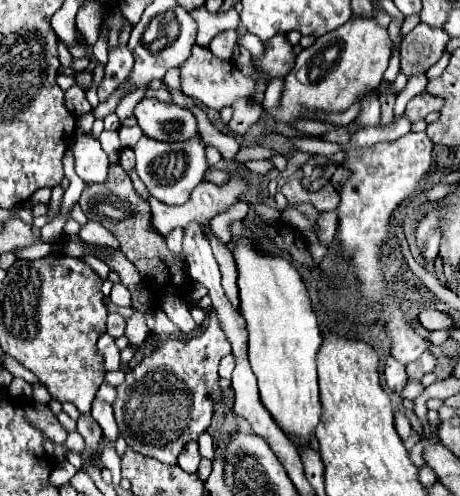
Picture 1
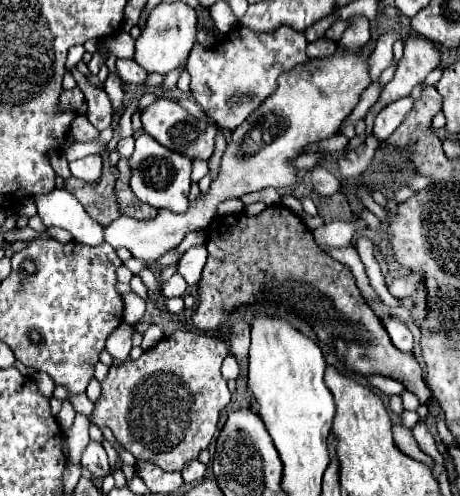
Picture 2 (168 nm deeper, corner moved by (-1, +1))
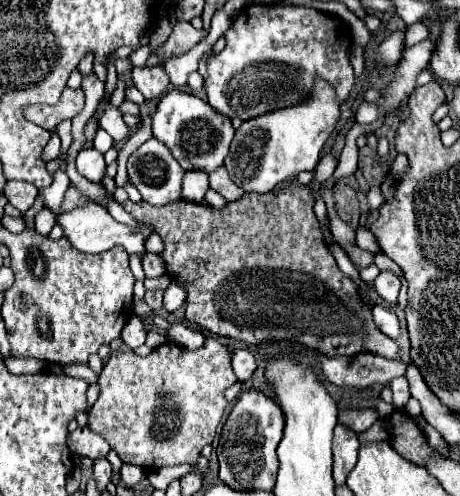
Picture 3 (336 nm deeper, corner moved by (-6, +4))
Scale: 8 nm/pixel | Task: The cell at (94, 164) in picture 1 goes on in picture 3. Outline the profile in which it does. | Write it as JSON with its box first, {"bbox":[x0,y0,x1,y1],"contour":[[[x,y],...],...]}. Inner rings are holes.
{"bbox":[76,148,106,182],"contour":[[[94,148],[80,150],[78,156],[76,156],[76,170],[84,178],[88,178],[90,182],[102,182],[102,176],[106,172],[104,156],[100,152],[96,152]]]}

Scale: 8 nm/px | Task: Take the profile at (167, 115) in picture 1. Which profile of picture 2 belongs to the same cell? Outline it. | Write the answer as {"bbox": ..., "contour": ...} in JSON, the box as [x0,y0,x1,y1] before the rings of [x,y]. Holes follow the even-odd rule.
{"bbox":[141,99,219,161],"contour":[[[157,99],[153,105],[149,105],[143,113],[141,113],[141,121],[143,121],[143,129],[157,139],[163,147],[181,153],[189,159],[203,159],[209,161],[209,157],[215,151],[215,135],[219,133],[217,125],[207,123],[205,119],[201,119],[201,123],[189,115],[189,111],[185,107],[181,107],[177,101],[171,99]]]}

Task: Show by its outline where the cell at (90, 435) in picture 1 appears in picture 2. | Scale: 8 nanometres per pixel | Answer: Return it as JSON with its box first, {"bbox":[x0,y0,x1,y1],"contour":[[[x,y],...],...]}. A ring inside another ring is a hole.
{"bbox":[81,443,111,477],"contour":[[[89,443],[87,449],[83,451],[83,459],[81,459],[81,465],[85,469],[89,469],[93,473],[93,477],[105,477],[111,473],[111,467],[109,467],[109,461],[107,461],[107,453],[103,449],[101,443]]]}

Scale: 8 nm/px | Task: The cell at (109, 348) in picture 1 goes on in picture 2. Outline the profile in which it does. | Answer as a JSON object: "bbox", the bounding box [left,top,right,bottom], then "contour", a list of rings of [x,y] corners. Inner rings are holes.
{"bbox":[107,323,135,361],"contour":[[[121,323],[113,333],[111,333],[111,337],[107,339],[107,351],[111,353],[111,357],[115,359],[115,361],[125,361],[127,357],[129,357],[129,351],[131,351],[131,337],[133,337],[133,333],[135,333],[135,329],[133,329],[133,325],[129,325],[129,323]]]}

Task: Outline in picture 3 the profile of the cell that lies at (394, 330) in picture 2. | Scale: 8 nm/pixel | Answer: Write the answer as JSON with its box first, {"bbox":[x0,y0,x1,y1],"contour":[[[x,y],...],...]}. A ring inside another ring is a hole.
{"bbox":[372,306,400,340],"contour":[[[374,306],[372,308],[372,314],[374,314],[374,322],[376,322],[376,326],[386,334],[386,336],[390,336],[392,340],[396,340],[396,338],[400,338],[400,320],[398,320],[398,316],[394,314],[394,312],[390,312],[390,310],[386,310],[386,308],[382,308],[382,306]]]}

